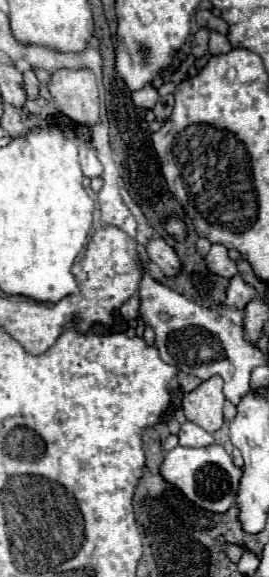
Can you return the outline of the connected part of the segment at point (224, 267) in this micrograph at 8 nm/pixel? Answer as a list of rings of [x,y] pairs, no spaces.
[[[219,243],[211,247],[211,251],[207,253],[205,261],[207,261],[209,271],[213,271],[215,275],[221,275],[221,277],[231,279],[231,277],[237,273],[235,261],[231,261],[231,259],[227,257],[227,247],[223,247],[223,245],[219,245]]]

